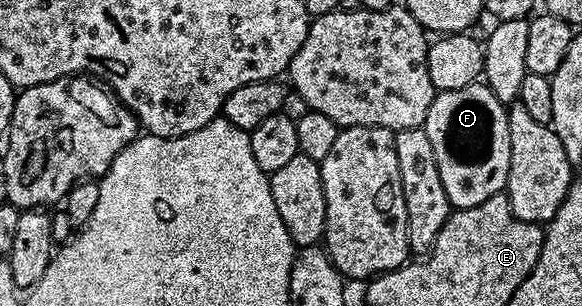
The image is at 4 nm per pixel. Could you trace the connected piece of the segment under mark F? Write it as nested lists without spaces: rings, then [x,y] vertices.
[[[480,81],[472,82],[467,88],[434,93],[431,112],[427,112],[423,128],[427,132],[427,140],[431,140],[431,148],[435,148],[439,180],[443,180],[450,207],[458,210],[475,208],[475,204],[483,204],[483,200],[505,190],[511,168],[511,132],[507,132],[508,119],[506,103],[497,99],[495,92],[491,92],[491,88]]]

